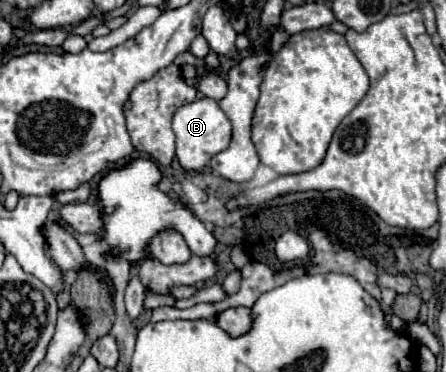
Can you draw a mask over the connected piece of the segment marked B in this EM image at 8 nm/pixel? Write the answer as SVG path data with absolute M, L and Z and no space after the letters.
M200 98L176 110L172 120L172 130L176 134L176 156L184 170L202 170L210 158L228 148L232 138L232 124L220 110L218 102L212 98Z

